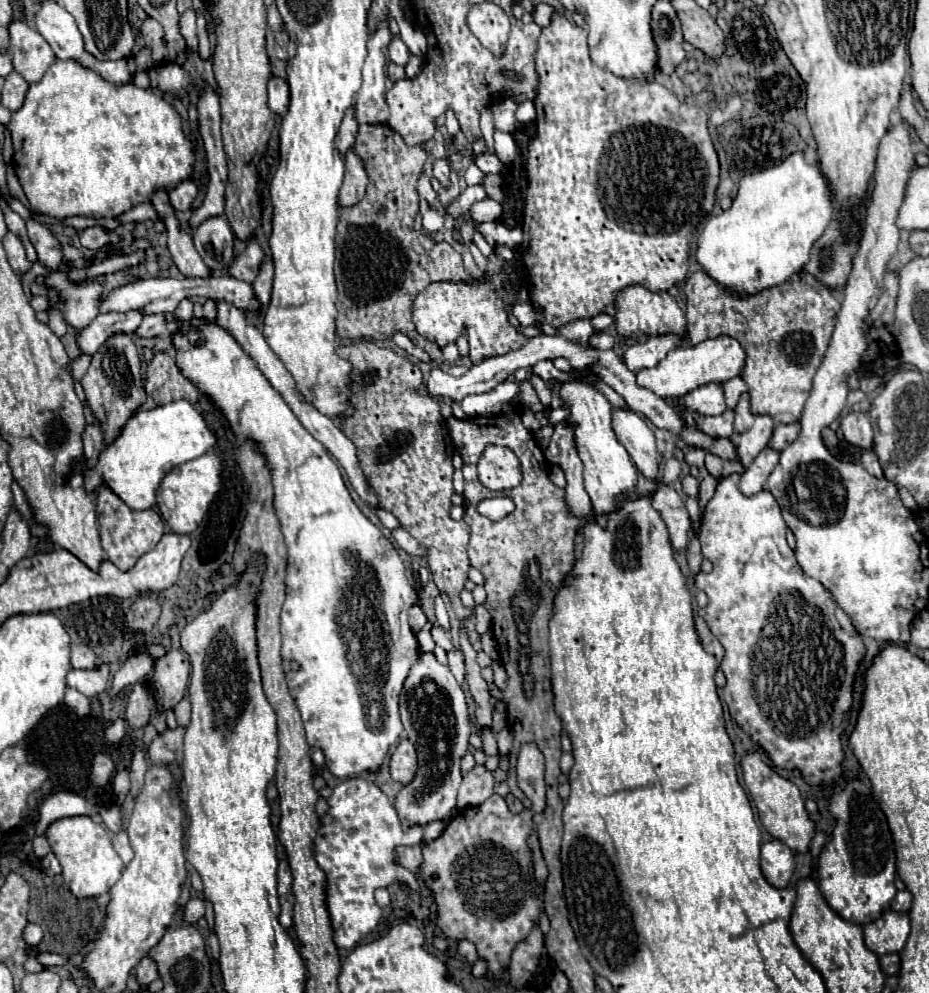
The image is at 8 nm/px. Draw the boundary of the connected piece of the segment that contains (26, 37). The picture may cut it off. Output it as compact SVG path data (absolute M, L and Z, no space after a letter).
M24 21L10 23L10 55L14 71L28 83L40 81L46 69L56 61L46 39Z

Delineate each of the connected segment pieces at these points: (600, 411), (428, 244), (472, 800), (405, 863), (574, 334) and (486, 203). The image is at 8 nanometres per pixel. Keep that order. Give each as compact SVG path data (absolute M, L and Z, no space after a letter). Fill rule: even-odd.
M580 381L564 383L560 395L570 409L568 419L572 419L572 425L576 427L576 449L584 463L584 489L592 499L594 511L608 513L616 507L618 499L636 487L636 467L628 451L624 451L624 445L620 445L616 435L612 435L612 405L594 385Z
M360 125L358 137L354 145L354 153L362 159L370 183L366 189L364 199L358 205L340 209L340 223L336 231L336 283L338 283L338 319L336 319L336 331L340 337L348 339L382 339L390 341L396 331L406 333L412 343L420 349L424 349L430 359L438 365L444 363L442 351L438 347L432 347L426 339L420 339L416 335L416 329L412 327L410 315L412 315L412 303L420 291L424 291L434 281L444 279L456 279L464 281L468 279L468 273L462 265L460 253L446 241L434 241L430 235L424 235L414 229L414 217L418 213L418 193L416 193L416 181L422 173L422 165L426 161L426 151L422 147L410 147L404 143L400 133L392 131L388 125Z
M476 765L468 775L464 775L464 781L458 791L458 809L476 807L484 803L494 793L494 773L488 771L484 765Z
M418 843L418 845L414 845L414 847L398 845L398 847L394 849L394 853L396 853L396 859L398 859L398 863L400 863L402 867L410 869L412 873L418 873L418 867L420 867L420 863L422 863L420 849L422 849L422 843Z
M576 319L576 321L572 321L572 323L564 325L564 327L560 327L558 331L560 331L562 337L566 337L566 339L574 339L574 341L580 341L582 345L588 345L588 343L586 343L588 337L594 335L594 329L592 329L592 325L590 325L588 319Z
M486 197L486 199L478 201L470 209L470 213L472 213L474 221L494 221L494 219L500 217L500 203L496 203L490 197Z

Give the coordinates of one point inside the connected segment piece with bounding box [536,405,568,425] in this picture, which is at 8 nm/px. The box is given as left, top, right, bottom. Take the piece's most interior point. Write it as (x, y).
(554, 416)

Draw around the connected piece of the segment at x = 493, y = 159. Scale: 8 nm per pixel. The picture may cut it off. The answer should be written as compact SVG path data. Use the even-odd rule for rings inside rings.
M482 153L480 157L476 157L476 161L474 161L478 167L480 167L480 171L484 171L484 173L500 173L500 169L502 169L502 161L496 157L496 155L486 155L486 153Z

